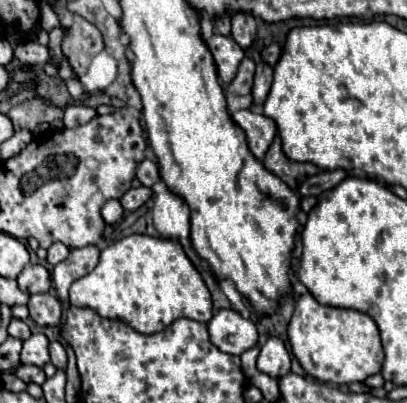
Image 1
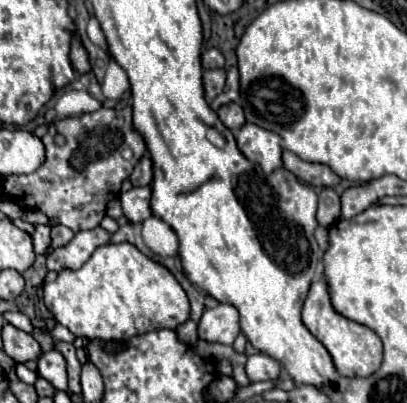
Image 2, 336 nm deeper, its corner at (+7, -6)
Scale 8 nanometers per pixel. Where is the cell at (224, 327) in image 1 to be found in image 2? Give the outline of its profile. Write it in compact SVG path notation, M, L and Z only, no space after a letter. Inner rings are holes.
M231 304L207 308L199 320L199 338L207 342L233 344L239 334L239 312Z

